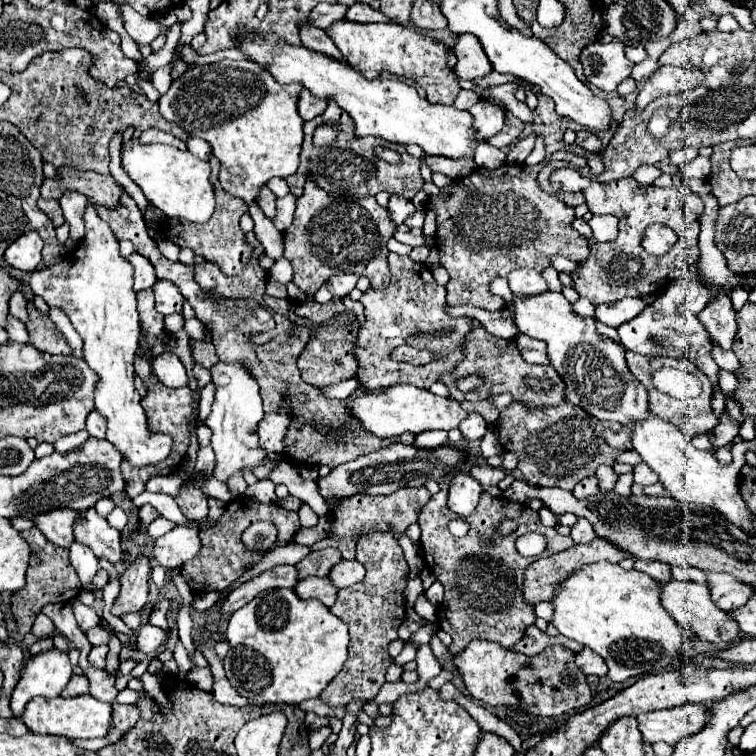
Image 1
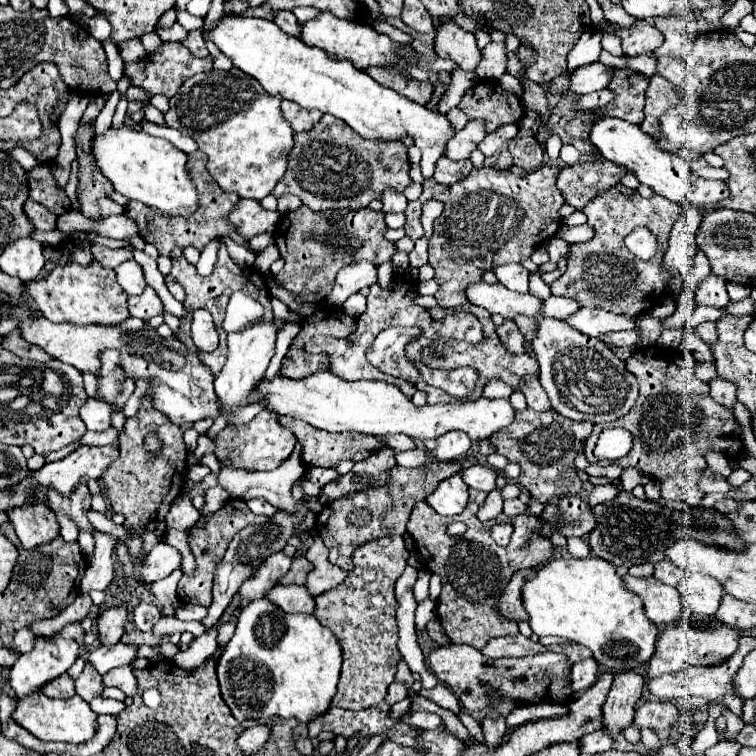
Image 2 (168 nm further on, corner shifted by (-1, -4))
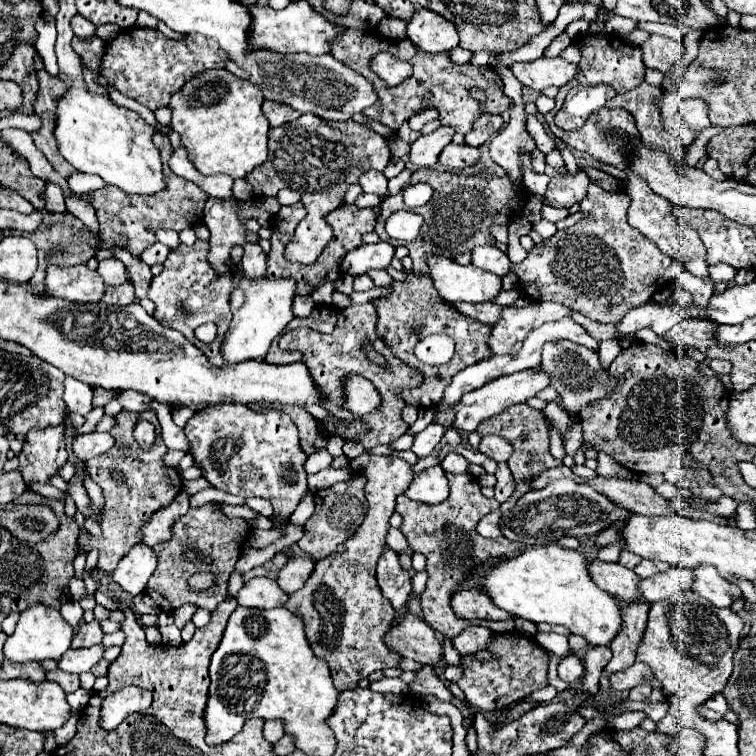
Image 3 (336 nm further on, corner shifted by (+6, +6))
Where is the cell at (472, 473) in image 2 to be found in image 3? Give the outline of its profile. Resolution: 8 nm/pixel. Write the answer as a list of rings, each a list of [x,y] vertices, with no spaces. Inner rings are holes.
[[[450,450],[450,452],[446,454],[446,458],[440,462],[440,466],[442,466],[446,472],[460,474],[460,472],[466,472],[466,468],[468,468],[468,462],[466,462],[466,458],[464,458],[460,452],[456,452],[456,450]]]

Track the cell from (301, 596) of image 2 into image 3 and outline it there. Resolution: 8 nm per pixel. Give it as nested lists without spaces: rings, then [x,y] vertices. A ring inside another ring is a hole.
[[[252,578],[236,594],[238,606],[244,606],[244,608],[268,610],[268,608],[282,606],[284,600],[288,600],[288,594],[280,592],[280,586],[276,584],[276,580],[268,580],[268,578]]]

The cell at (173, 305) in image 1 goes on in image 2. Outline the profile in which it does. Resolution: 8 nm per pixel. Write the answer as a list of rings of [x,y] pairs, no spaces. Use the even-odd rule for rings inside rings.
[[[147,286],[141,296],[129,298],[129,310],[131,310],[131,316],[147,320],[147,318],[163,314],[163,302],[157,296],[157,292],[151,286]]]

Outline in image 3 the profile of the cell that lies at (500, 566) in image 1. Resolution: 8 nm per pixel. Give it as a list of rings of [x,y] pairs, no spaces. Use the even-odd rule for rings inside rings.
[[[448,474],[448,482],[450,482],[450,494],[442,504],[420,504],[414,500],[408,500],[406,496],[398,496],[396,498],[396,512],[402,516],[402,534],[406,536],[408,544],[412,546],[414,552],[420,552],[426,556],[428,564],[428,584],[426,584],[426,592],[422,594],[422,612],[424,612],[424,620],[440,634],[454,638],[458,636],[464,628],[468,628],[468,624],[478,624],[478,626],[486,626],[492,628],[494,632],[512,632],[514,630],[514,620],[504,620],[504,622],[488,622],[488,620],[460,620],[448,600],[454,592],[454,588],[466,578],[470,576],[472,568],[476,568],[478,564],[482,564],[488,558],[512,558],[516,554],[520,554],[520,544],[510,542],[506,538],[496,538],[496,540],[488,540],[476,534],[476,524],[480,522],[482,516],[486,516],[488,508],[490,510],[498,510],[498,502],[496,500],[488,500],[482,496],[480,486],[476,482],[474,476],[470,474]]]

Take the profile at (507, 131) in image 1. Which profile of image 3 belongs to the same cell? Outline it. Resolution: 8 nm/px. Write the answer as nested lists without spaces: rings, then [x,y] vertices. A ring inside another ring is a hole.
[[[482,112],[482,114],[474,120],[472,130],[464,136],[464,142],[466,142],[468,146],[476,146],[476,148],[478,148],[478,146],[482,146],[488,138],[492,138],[502,126],[504,126],[502,116]]]

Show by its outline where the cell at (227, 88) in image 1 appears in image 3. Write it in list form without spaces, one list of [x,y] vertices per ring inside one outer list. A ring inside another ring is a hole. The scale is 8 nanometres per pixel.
[[[228,70],[204,72],[188,84],[176,96],[172,96],[172,130],[182,138],[182,146],[188,152],[188,160],[200,174],[228,174],[234,180],[244,178],[252,168],[264,164],[268,144],[268,120],[260,112],[264,98],[260,90],[246,80],[236,78]]]

